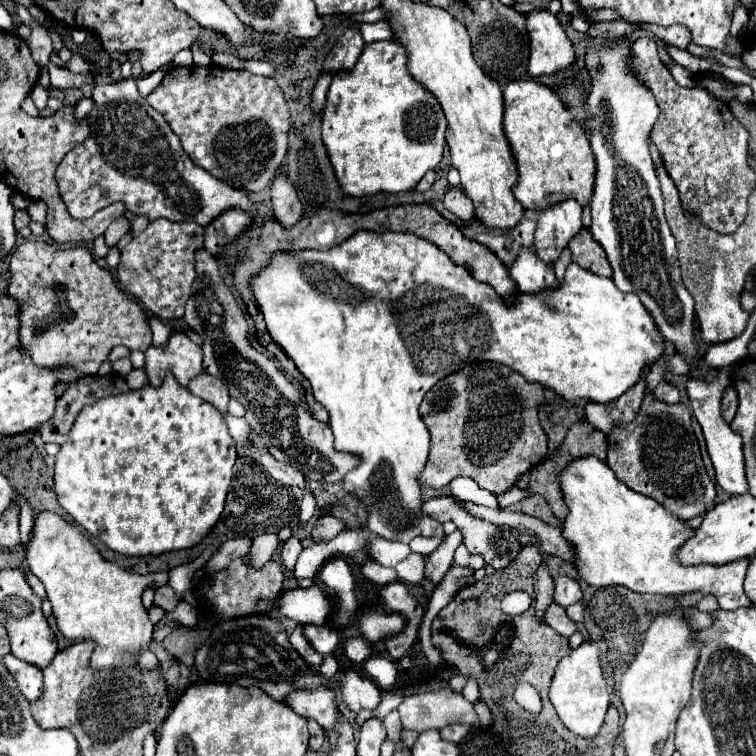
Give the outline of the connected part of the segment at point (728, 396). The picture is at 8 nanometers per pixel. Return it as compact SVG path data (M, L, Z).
M732 387L724 389L724 397L722 397L722 413L724 413L724 421L732 421L738 409L738 395Z

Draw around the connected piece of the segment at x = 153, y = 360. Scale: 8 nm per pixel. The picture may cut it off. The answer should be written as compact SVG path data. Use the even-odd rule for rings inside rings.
M172 331L164 345L152 345L144 355L144 371L152 387L158 387L168 371L182 387L186 387L190 379L202 373L202 349L182 331Z

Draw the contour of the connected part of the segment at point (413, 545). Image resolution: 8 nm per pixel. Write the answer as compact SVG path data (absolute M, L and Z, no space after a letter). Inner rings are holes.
M414 537L412 541L410 541L410 549L414 551L414 553L420 553L420 555L428 555L428 553L432 553L438 545L442 543L442 539L430 539L430 537Z

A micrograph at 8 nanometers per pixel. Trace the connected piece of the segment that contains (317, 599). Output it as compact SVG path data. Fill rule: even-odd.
M314 583L308 589L294 587L280 599L280 613L302 625L328 625L328 613L332 613L334 601L324 593L324 587Z

